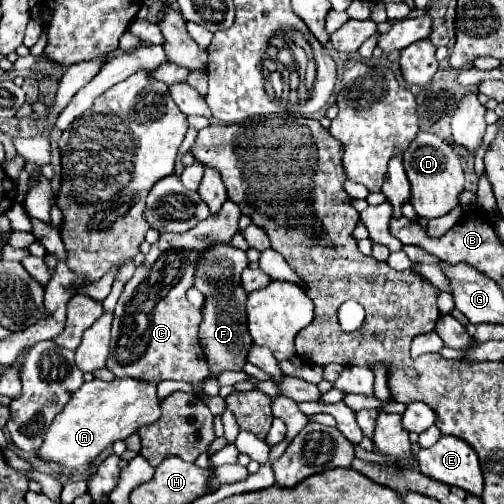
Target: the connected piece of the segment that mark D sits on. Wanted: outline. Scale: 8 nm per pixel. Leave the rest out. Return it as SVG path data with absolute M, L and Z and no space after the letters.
M418 132L416 140L404 152L404 170L412 186L412 206L420 218L438 218L448 214L460 204L460 192L464 192L464 170L452 150L452 146L428 132Z

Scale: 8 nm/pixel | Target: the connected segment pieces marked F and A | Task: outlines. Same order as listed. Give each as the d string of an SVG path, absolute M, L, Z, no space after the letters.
M216 244L216 248L208 248L204 256L200 256L200 264L196 264L196 280L194 286L204 294L206 302L202 308L202 324L200 324L200 344L204 348L210 378L204 384L204 392L208 396L216 396L220 392L218 374L224 370L240 372L248 362L248 348L254 344L252 336L248 336L248 316L244 312L244 288L240 288L242 270L248 268L248 256L244 250L234 248L232 244Z
M116 378L112 382L92 380L84 382L64 410L54 418L42 448L36 452L44 462L58 462L62 468L74 470L90 464L104 448L112 446L116 440L126 440L136 434L142 426L160 420L160 400L158 384L148 384L132 378Z

